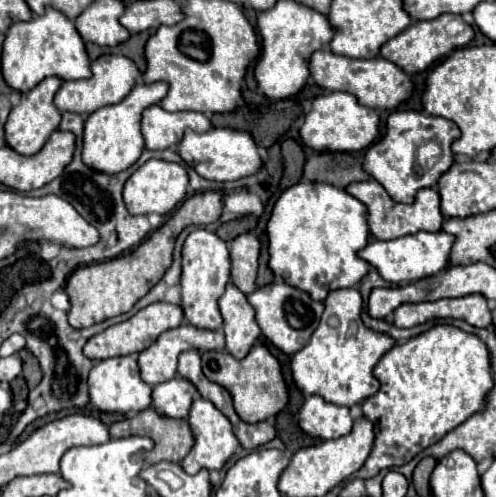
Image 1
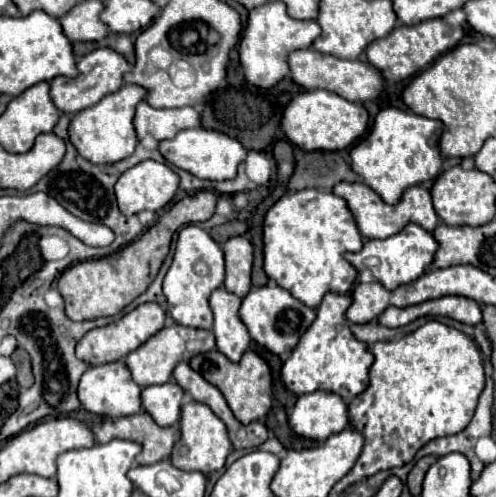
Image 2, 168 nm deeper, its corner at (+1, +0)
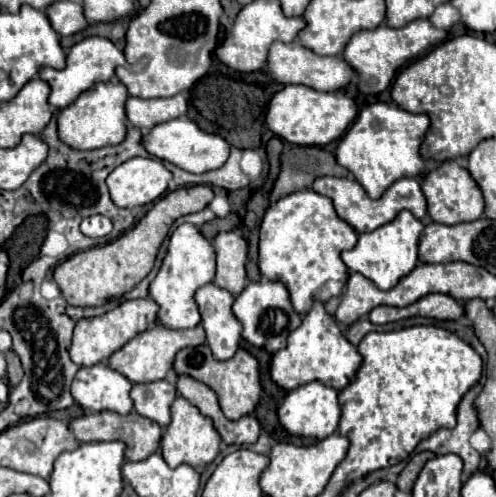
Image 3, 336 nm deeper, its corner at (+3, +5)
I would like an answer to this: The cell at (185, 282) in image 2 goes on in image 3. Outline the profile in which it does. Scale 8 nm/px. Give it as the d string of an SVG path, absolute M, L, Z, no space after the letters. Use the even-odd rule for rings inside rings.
M181 224L173 230L161 270L149 286L149 296L159 304L157 322L167 328L195 328L201 322L201 314L193 296L197 288L215 278L215 256L213 244L199 232L197 226Z

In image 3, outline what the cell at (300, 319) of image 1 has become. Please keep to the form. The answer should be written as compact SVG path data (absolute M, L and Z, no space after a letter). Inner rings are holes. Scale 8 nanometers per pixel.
M271 280L251 282L235 298L233 314L243 324L243 338L247 342L251 342L253 346L265 348L271 354L275 354L275 352L285 348L285 340L289 338L289 332L293 332L293 328L299 328L301 320L303 320L303 316L293 310L287 288L281 282L271 282Z

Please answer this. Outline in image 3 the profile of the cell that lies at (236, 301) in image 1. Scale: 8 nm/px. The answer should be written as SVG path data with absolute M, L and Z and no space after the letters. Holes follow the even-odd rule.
M205 284L197 290L195 302L201 312L207 346L217 360L229 360L241 342L241 322L231 312L233 294L215 284Z

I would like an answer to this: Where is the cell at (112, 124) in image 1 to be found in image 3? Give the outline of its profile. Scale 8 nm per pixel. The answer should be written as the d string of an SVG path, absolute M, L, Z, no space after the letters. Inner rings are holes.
M103 82L93 90L83 92L71 106L63 108L57 118L59 138L75 150L95 150L109 144L121 144L125 140L125 100L129 98L127 88L121 82Z

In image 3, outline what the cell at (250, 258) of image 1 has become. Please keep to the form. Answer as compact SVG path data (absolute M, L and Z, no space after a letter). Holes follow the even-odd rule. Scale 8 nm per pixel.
M221 232L213 240L217 252L217 274L213 284L231 292L233 296L241 294L247 286L245 262L247 262L247 240L241 232Z

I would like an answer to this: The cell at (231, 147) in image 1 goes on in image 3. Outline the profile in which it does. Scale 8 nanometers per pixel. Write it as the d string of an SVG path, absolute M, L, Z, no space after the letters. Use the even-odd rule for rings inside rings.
M187 116L169 120L165 124L157 124L147 136L143 136L143 146L151 156L169 160L171 164L175 164L187 172L193 172L193 174L211 172L211 170L221 168L221 164L225 164L225 160L229 158L229 152L231 152L231 146L227 140L223 140L219 134L209 134L209 132L201 130Z

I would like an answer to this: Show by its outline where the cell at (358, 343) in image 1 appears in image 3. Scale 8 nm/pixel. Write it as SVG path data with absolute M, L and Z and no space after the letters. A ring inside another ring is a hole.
M317 302L313 304L311 312L303 318L303 324L289 334L287 346L273 356L271 378L285 390L293 390L299 388L301 384L309 384L309 380L321 380L331 388L343 390L353 382L361 366L361 360L363 358L357 352L357 346L349 344L349 340L341 334L337 320L331 314L327 314L325 304Z

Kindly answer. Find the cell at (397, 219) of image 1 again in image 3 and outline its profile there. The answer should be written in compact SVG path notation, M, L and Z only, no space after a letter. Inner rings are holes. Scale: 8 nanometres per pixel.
M323 176L323 178L317 178L311 186L315 192L327 196L333 200L333 206L337 210L337 214L349 224L355 228L355 232L371 232L383 224L389 224L389 220L393 220L393 216L397 216L401 210L409 210L413 212L413 216L417 216L419 220L423 220L427 216L427 200L421 192L421 186L415 178L401 178L397 180L395 184L391 184L391 188L387 188L387 192L379 198L379 200L373 200L367 196L367 192L363 190L363 186L347 176L347 178L333 178L333 176Z

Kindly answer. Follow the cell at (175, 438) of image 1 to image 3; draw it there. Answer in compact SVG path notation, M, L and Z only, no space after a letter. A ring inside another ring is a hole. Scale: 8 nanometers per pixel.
M107 410L97 412L97 414L89 414L89 416L81 416L71 422L71 430L75 432L79 442L101 442L101 440L125 442L127 444L125 456L127 456L127 460L133 460L133 462L147 460L153 452L157 452L159 444L161 444L161 436L163 436L163 428L157 422L153 422L145 416L139 416L135 410L125 416L115 414L115 412L107 412Z

